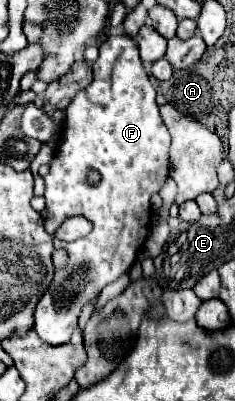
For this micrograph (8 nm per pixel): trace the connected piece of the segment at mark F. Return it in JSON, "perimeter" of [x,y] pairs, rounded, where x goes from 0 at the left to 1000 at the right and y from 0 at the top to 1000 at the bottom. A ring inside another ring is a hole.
{"perimeter":[[[472,90],[421,115],[396,204],[328,229],[285,264],[260,329],[217,424],[191,439],[191,499],[217,529],[191,574],[226,589],[311,539],[387,549],[396,574],[319,603],[226,599],[234,623],[277,623],[294,648],[268,668],[234,668],[226,703],[166,743],[140,783],[149,828],[226,863],[294,853],[353,763],[574,653],[643,574],[643,489],[719,444],[719,329],[677,289],[660,219],[549,90]],[[387,424],[430,439],[413,459],[370,454]],[[515,594],[549,599],[549,643],[498,638]]]}

